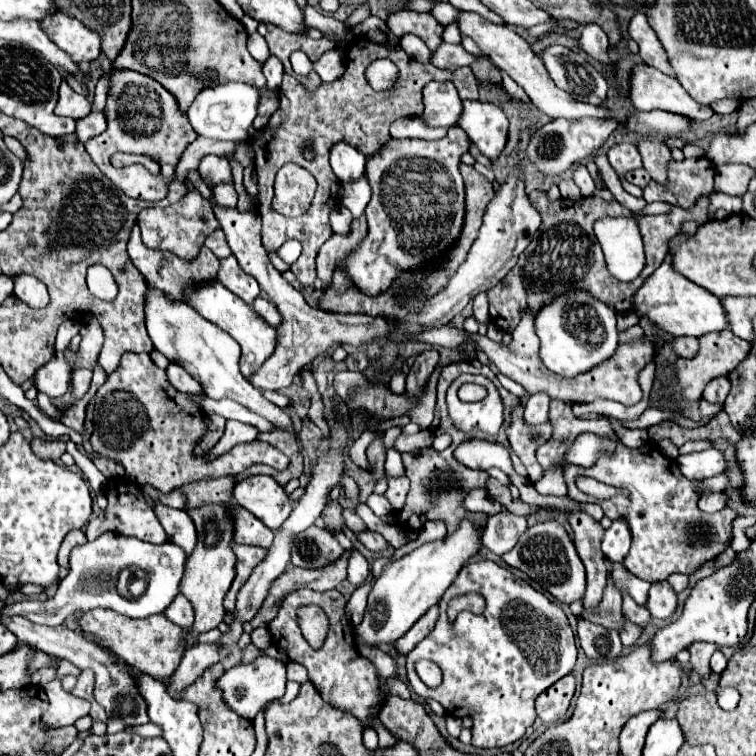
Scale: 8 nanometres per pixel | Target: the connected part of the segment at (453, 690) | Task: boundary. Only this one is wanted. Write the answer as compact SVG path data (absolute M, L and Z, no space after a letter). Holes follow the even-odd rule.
M489 560L463 566L453 586L449 586L449 590L443 594L439 608L441 608L441 614L439 614L439 620L433 632L427 638L423 638L407 654L407 676L409 676L413 690L421 698L433 698L441 702L447 714L455 718L465 718L465 716L473 718L473 740L471 740L473 746L503 748L507 744L517 742L537 718L535 706L533 706L535 698L543 690L547 690L553 682L567 676L575 666L577 648L575 648L573 630L569 626L565 612L555 602L551 602L547 596L531 588L525 580L517 578L511 570L495 562L489 562ZM467 592L477 592L485 598L487 606L483 614L475 616L469 612L459 612L455 622L449 622L447 618L449 600L455 596L467 594ZM421 658L435 662L443 670L443 682L439 684L439 688L427 688L417 676L415 662Z

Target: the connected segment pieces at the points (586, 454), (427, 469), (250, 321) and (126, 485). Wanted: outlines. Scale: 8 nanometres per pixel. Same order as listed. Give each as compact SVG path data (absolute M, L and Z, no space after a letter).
M581 434L573 448L567 454L567 462L569 464L581 464L581 466L591 466L599 452L611 452L613 450L613 442L611 440L601 440L595 434Z
M455 444L445 448L443 452L429 450L429 452L419 452L419 454L401 454L405 474L411 480L411 488L407 494L405 506L399 510L399 526L411 532L419 532L427 520L441 520L447 526L447 534L453 534L457 526L469 518L469 522L477 522L481 530L485 530L485 524L489 520L489 514L485 512L469 512L463 506L463 498L467 492L477 490L477 488L487 488L489 472L487 470L471 470L465 464L461 464L455 456Z
M217 280L209 282L195 282L191 286L183 288L183 298L189 306L193 306L199 314L203 314L209 322L223 328L239 346L241 346L241 374L245 378L251 378L257 368L273 354L275 348L275 328L269 326L249 304L245 304L241 298L237 298L233 292L229 292L225 286L221 286Z
M113 478L113 480L109 480L105 484L105 496L109 500L105 520L91 520L85 526L87 540L95 540L103 532L111 530L111 532L119 532L119 534L125 534L125 536L135 536L135 538L141 538L141 540L147 540L147 542L153 542L153 544L167 542L167 534L165 534L163 526L159 524L153 508L147 504L143 492L139 490L139 486L133 484L129 478Z

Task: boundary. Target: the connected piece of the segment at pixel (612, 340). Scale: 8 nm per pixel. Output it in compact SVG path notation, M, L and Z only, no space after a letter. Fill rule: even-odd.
M577 292L575 296L561 296L561 298L555 298L551 304L545 304L539 314L535 316L535 332L541 340L541 360L543 364L553 372L553 374L559 374L559 376L579 376L579 374L585 374L589 372L591 368L595 368L597 364L609 360L615 350L617 350L619 333L615 328L615 312L611 308L607 308L603 302L595 300L593 296L585 294L585 292ZM575 306L589 306L597 312L599 320L601 320L601 326L605 328L605 334L603 334L603 342L601 344L585 344L585 342L575 342L575 336L567 330L567 318L571 314L571 310Z

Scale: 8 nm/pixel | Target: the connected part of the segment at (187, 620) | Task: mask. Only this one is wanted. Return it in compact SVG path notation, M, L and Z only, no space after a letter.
M177 594L177 598L173 600L173 604L169 604L169 608L163 614L171 622L175 622L177 626L181 626L181 628L193 624L193 608L191 608L191 602L187 598L183 598L181 594Z

